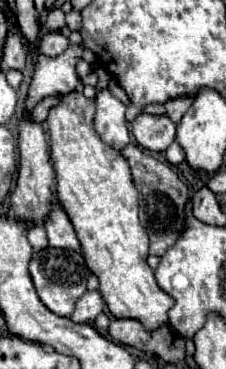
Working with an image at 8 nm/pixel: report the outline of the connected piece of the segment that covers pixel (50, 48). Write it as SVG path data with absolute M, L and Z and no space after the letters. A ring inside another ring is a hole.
M50 31L42 37L42 45L40 45L40 51L46 55L46 57L58 57L66 51L68 47L68 39L62 35L62 33L56 33L56 31Z

